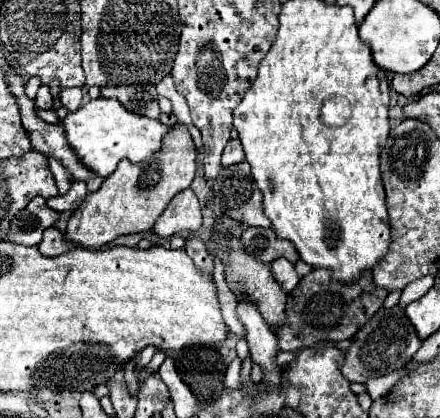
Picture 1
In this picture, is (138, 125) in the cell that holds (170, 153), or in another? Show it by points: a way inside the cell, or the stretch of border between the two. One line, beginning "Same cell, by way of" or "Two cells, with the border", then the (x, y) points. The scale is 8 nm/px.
Two cells, with the border (140, 164), (158, 154), (158, 151), (161, 151), (165, 136), (170, 134), (170, 131), (173, 131), (174, 126)

